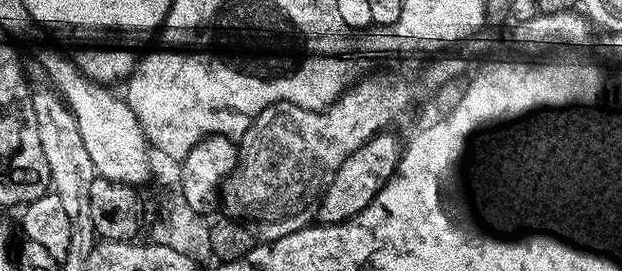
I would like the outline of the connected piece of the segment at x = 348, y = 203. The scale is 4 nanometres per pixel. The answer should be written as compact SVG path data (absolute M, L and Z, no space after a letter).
M380 133L374 135L357 153L353 153L337 169L333 181L328 185L319 203L319 214L317 216L320 224L340 223L346 219L352 219L357 213L361 213L374 201L377 193L397 174L401 162L401 143L394 139L391 133Z

